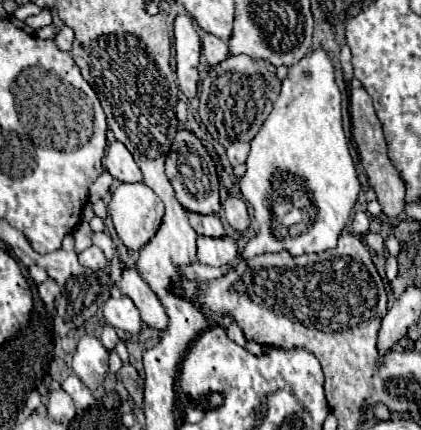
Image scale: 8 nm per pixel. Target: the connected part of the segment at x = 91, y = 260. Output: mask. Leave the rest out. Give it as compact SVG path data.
M89 246L87 250L83 250L79 254L79 264L93 270L93 272L97 272L97 270L101 270L105 266L105 256L97 246Z

